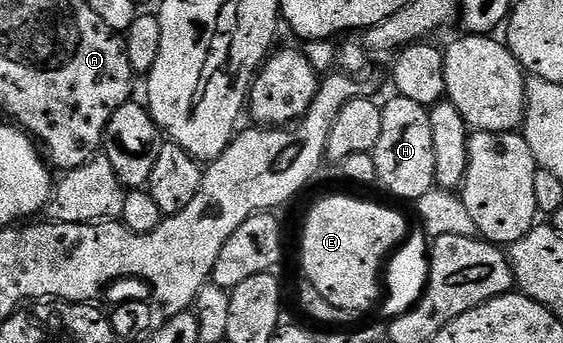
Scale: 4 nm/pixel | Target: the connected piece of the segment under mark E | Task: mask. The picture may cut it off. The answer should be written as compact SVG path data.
M329 196L310 210L301 232L304 279L309 280L331 306L343 306L343 310L361 314L376 300L378 303L377 279L380 276L382 279L387 257L406 236L405 220L395 209L369 200L356 200L353 196Z

